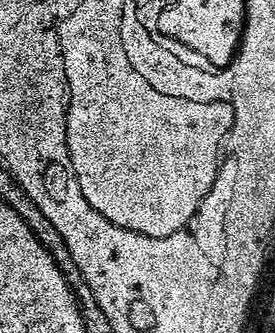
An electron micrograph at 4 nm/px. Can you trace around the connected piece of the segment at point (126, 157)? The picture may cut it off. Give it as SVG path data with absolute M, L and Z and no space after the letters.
M67 20L62 26L63 51L66 53L65 73L70 76L72 87L72 110L71 110L71 131L70 142L71 152L74 156L75 168L78 169L80 181L78 185L83 185L81 191L86 192L85 199L91 200L96 208L99 208L97 214L101 214L105 218L109 218L109 222L113 222L113 226L124 228L130 232L136 232L142 236L149 238L165 238L166 236L174 236L183 228L187 227L187 223L197 214L197 210L201 206L203 199L211 192L211 187L217 176L215 173L215 152L218 152L219 139L222 139L223 132L228 126L227 108L225 114L219 114L219 106L203 106L203 104L193 104L191 106L185 100L175 100L171 98L171 106L169 108L159 108L159 104L167 104L167 94L159 92L149 80L147 84L127 66L127 62L123 62L123 66L119 64L117 68L111 68L109 62L95 62L87 58L85 52L85 44L79 44L79 36L81 30L75 26L75 20Z

